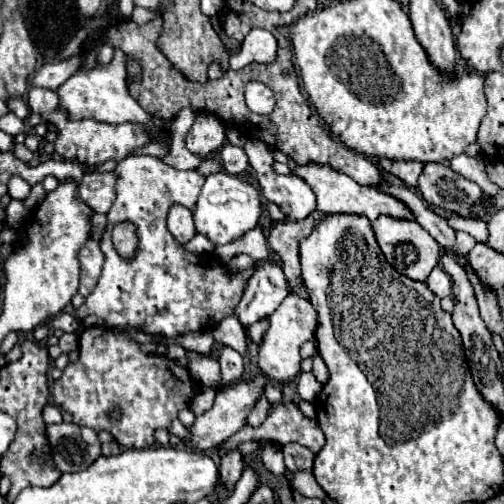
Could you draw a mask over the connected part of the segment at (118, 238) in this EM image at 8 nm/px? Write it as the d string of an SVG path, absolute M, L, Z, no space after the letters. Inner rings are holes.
M122 221L114 227L112 231L112 243L114 249L118 251L118 255L126 261L134 259L136 251L138 251L138 233L136 233L136 225L130 221Z

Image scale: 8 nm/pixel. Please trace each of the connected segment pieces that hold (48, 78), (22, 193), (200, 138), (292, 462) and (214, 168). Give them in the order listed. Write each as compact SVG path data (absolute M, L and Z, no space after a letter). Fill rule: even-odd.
M72 57L54 65L44 65L40 71L36 72L32 85L44 87L44 89L58 89L78 69L80 69L80 57Z
M12 177L12 179L10 179L8 193L10 193L12 199L26 199L28 193L30 193L30 189L32 189L32 187L30 187L24 179L20 179L20 177Z
M200 113L198 119L194 121L192 129L188 131L186 145L188 149L198 155L206 157L214 149L220 149L226 141L226 125L218 115L212 113Z
M288 443L282 447L284 463L290 471L310 471L314 463L314 453L300 443Z
M204 159L202 160L199 167L196 169L201 175L207 177L212 173L216 173L222 169L221 165L213 159Z

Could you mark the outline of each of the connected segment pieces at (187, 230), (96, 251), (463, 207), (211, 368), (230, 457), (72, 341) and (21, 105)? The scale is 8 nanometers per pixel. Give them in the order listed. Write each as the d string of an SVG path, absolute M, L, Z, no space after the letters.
M174 205L167 216L167 227L172 235L183 245L196 234L192 213L184 206Z
M88 239L88 243L82 247L80 255L80 267L82 267L82 273L80 273L80 295L90 295L96 287L96 281L100 277L100 271L102 271L102 263L104 263L104 255L100 251L100 245L98 241L94 239Z
M440 163L424 165L418 187L428 205L436 205L460 217L484 219L488 213L490 197L474 181Z
M186 351L186 357L188 357L188 369L190 373L206 387L212 387L212 389L220 389L222 383L220 383L220 363L218 359L212 359L212 357L206 357L206 355L200 355L196 351Z
M230 449L224 453L222 461L220 461L220 475L224 479L224 487L230 491L234 487L234 483L240 479L244 471L244 459L242 453L238 449Z
M64 333L59 338L58 345L64 353L78 349L78 336L75 333Z
M12 97L12 99L8 99L8 107L12 109L12 113L18 117L18 119L26 119L28 117L28 105L22 101L22 99L16 99L16 97Z

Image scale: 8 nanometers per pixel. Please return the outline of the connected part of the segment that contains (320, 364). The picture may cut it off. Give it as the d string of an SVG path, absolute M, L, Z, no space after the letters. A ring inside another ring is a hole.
M316 355L316 357L314 357L314 369L312 369L312 373L314 373L314 377L316 377L320 383L326 383L326 381L328 381L328 377L330 377L328 367L326 367L326 363L322 361L322 357L320 357L320 355Z

